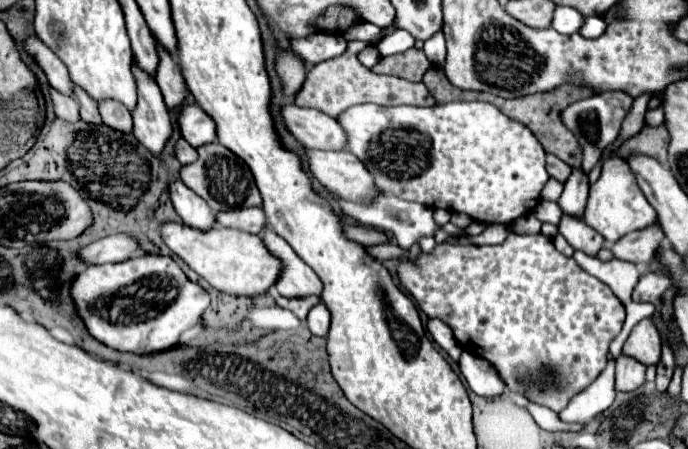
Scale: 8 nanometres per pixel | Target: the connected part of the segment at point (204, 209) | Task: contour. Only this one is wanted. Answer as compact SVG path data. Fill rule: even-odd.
M180 180L170 186L170 198L186 226L202 230L202 232L212 230L216 226L216 212L210 210L210 206L204 198L194 194Z

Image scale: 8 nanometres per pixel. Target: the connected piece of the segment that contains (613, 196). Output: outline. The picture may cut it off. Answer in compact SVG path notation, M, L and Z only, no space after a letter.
M610 158L602 166L602 174L594 186L590 186L588 206L584 214L584 222L592 226L598 234L602 234L608 242L620 240L624 234L632 230L642 230L642 226L654 226L658 222L656 210L650 206L646 196L636 184L636 176L624 160Z

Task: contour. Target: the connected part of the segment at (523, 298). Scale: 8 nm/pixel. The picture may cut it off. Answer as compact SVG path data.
M510 232L510 236L498 244L498 246L474 246L474 244L438 244L434 248L432 254L422 254L418 258L416 264L412 264L408 258L402 260L402 264L398 266L398 276L400 276L400 284L404 286L404 290L414 298L414 302L418 304L418 308L422 308L428 318L440 318L446 324L450 324L450 328L454 330L454 338L460 342L460 346L468 352L474 352L482 358L486 358L498 372L498 376L502 378L502 382L506 384L506 388L516 394L522 396L530 402L548 406L554 412L562 412L564 406L568 406L568 402L572 400L572 396L576 396L578 392L586 390L598 376L600 372L606 368L608 364L608 348L612 338L620 332L622 322L624 322L624 306L622 302L614 296L614 292L610 292L610 288L600 282L598 278L590 276L586 270L582 270L574 258L564 256L562 252L554 250L554 242L544 236L544 234L514 234Z

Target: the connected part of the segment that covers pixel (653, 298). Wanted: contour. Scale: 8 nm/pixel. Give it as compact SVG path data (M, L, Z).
M650 272L646 276L640 278L640 282L636 284L634 292L632 292L632 300L634 302L660 302L662 294L672 286L672 280L666 274L656 274Z

